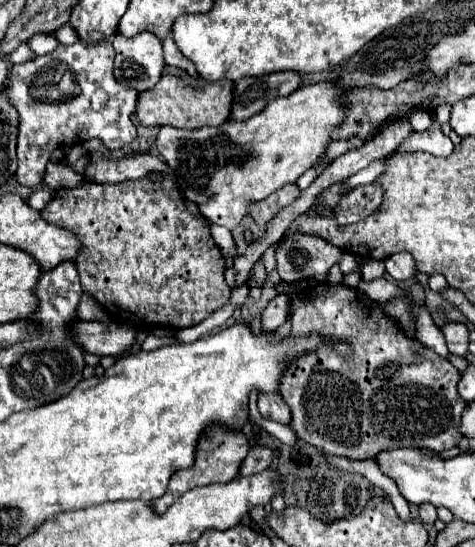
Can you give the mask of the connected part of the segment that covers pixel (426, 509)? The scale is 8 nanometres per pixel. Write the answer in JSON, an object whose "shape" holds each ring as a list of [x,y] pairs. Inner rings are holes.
{"shape":[[[423,503],[417,507],[417,517],[423,525],[433,525],[435,519],[437,519],[437,511],[435,511],[435,505],[431,503]]]}

